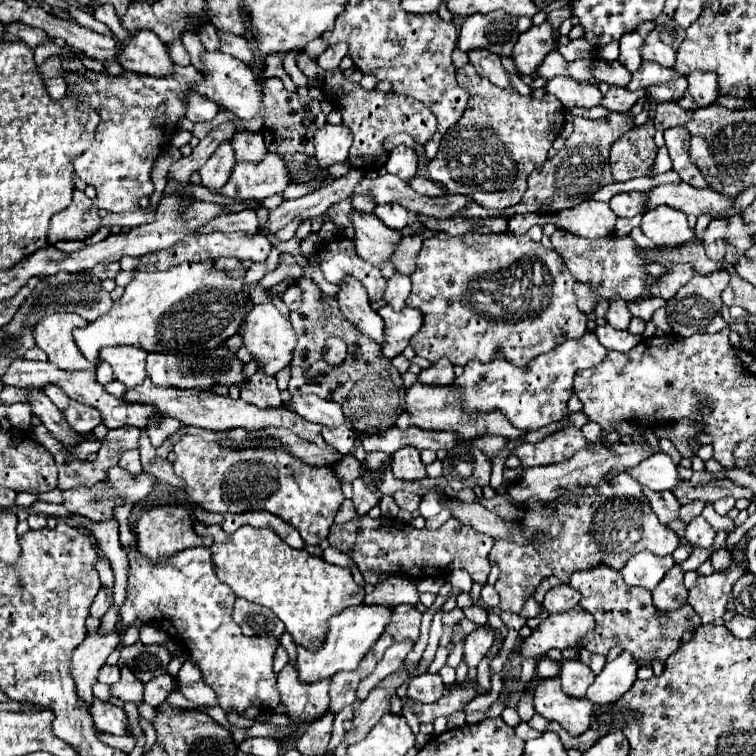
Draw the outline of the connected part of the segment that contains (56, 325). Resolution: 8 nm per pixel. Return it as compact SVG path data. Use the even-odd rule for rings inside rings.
M53 313L43 317L37 327L35 327L35 343L39 349L43 349L49 355L49 361L53 365L57 365L59 369L65 371L83 371L83 369L91 369L95 371L97 365L91 365L91 361L87 361L75 341L71 331L75 327L85 327L87 321L81 315L75 313Z

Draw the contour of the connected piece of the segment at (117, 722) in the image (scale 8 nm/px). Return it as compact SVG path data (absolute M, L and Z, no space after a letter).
M95 697L93 705L91 705L91 717L93 717L93 723L99 731L107 731L113 735L125 735L127 715L123 709Z

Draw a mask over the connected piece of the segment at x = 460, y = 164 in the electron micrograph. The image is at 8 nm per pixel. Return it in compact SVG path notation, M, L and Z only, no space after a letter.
M471 63L457 69L457 81L467 89L469 105L461 121L443 135L439 153L429 161L427 173L451 193L469 195L483 207L507 209L517 205L527 189L527 177L547 159L547 151L563 131L565 109L551 95L535 99L519 95L515 89L499 89L477 75Z

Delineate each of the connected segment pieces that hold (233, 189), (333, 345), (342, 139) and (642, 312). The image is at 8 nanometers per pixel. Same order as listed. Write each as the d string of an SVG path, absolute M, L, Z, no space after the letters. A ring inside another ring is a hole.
M265 153L259 165L253 163L237 163L231 171L229 183L219 191L225 197L235 201L271 197L281 193L291 183L285 161L279 155Z
M329 337L329 339L327 339L327 345L325 345L325 349L323 349L323 359L325 359L331 367L335 367L335 365L343 363L345 355L347 355L347 345L345 345L343 341L339 341L339 337Z
M325 125L315 133L315 157L319 167L329 167L333 163L345 163L349 147L353 143L351 131L345 125Z
M647 295L647 297L643 297L643 301L629 301L627 305L629 305L629 311L631 311L635 317L641 317L641 319L649 321L651 315L653 315L653 311L659 309L659 307L663 307L665 301Z

